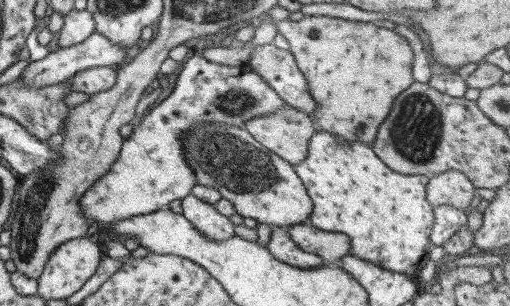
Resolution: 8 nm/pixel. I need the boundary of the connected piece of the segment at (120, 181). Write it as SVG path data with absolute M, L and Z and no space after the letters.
M199 53L193 54L178 72L175 85L170 94L159 104L154 105L146 111L142 120L133 127L129 136L122 141L118 157L114 164L102 176L98 177L90 187L87 188L80 200L78 208L82 210L82 216L91 231L104 224L112 224L132 218L140 214L150 214L158 209L166 208L173 200L181 200L189 195L190 190L196 186L194 172L186 164L184 158L184 144L182 144L182 133L202 121L212 121L225 125L244 127L244 121L278 109L284 100L249 67L228 66L207 62Z

